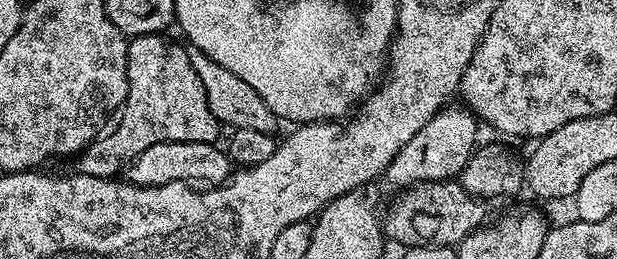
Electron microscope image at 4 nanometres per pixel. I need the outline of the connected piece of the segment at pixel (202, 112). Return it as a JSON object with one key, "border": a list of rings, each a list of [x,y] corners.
{"border":[[[162,34],[135,36],[127,43],[128,94],[120,109],[122,121],[113,125],[114,132],[99,135],[77,157],[77,171],[81,175],[105,180],[117,177],[148,146],[156,146],[156,142],[212,144],[219,139],[218,119],[210,113],[208,94],[204,94],[200,77],[192,70],[186,48],[166,38]]]}

